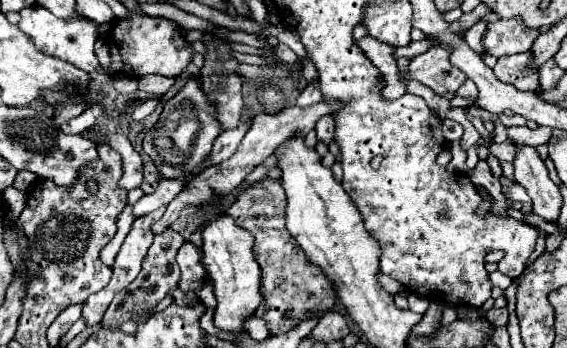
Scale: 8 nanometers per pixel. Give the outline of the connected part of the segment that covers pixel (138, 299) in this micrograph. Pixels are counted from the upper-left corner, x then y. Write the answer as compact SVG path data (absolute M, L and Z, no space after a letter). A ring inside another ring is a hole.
M164 230L162 234L158 234L142 262L142 270L140 274L136 276L134 282L130 282L124 290L120 290L112 304L108 306L108 310L104 312L104 318L102 318L102 328L108 328L108 330L118 330L124 322L132 320L132 322L146 322L150 312L158 306L158 302L172 290L178 286L180 282L180 268L176 264L176 252L178 248L184 244L184 238L176 232L176 230Z

